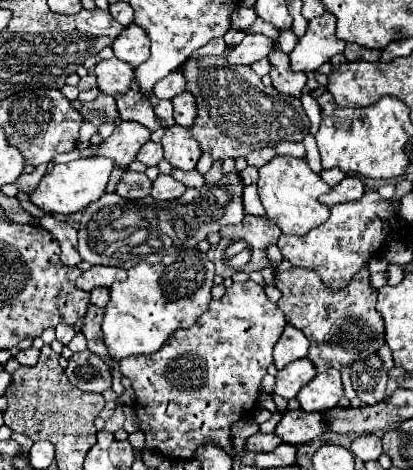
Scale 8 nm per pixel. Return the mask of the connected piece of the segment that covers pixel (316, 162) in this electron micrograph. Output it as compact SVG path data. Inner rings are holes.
M308 133L306 137L303 140L303 144L306 148L306 160L310 166L310 168L315 172L315 173L321 173L323 171L323 167L321 164L321 158L320 158L320 153L317 147L316 139L315 137Z

